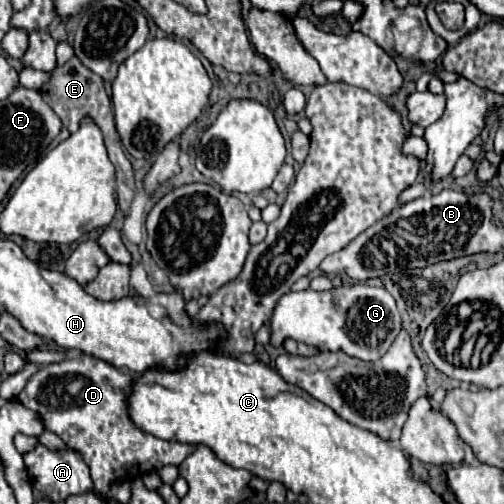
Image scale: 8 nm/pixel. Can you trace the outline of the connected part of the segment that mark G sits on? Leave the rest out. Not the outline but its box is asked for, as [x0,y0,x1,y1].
[270,284,402,362]

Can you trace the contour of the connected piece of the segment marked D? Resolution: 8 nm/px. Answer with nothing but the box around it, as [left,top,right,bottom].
[18,354,194,498]

